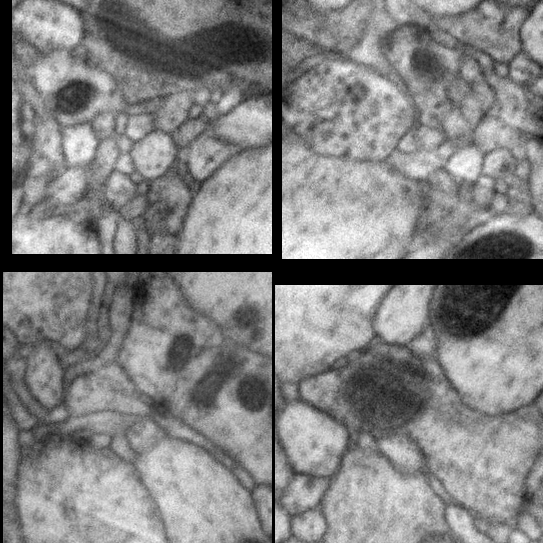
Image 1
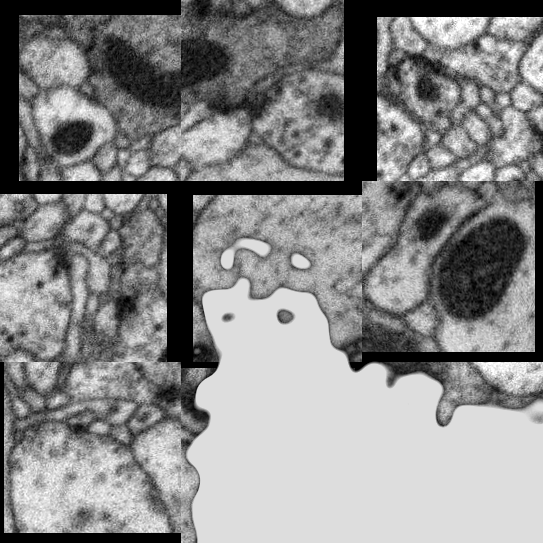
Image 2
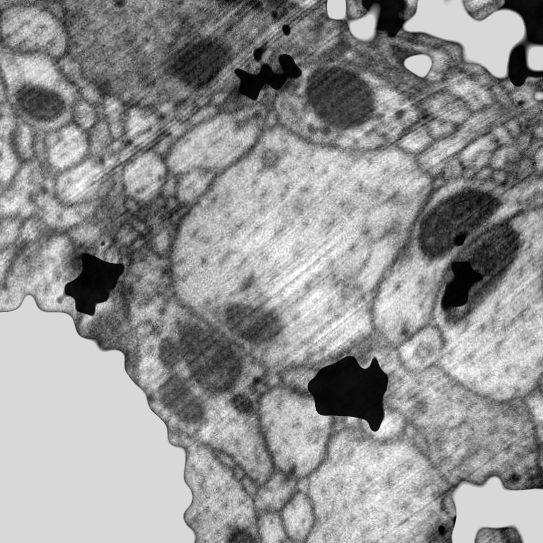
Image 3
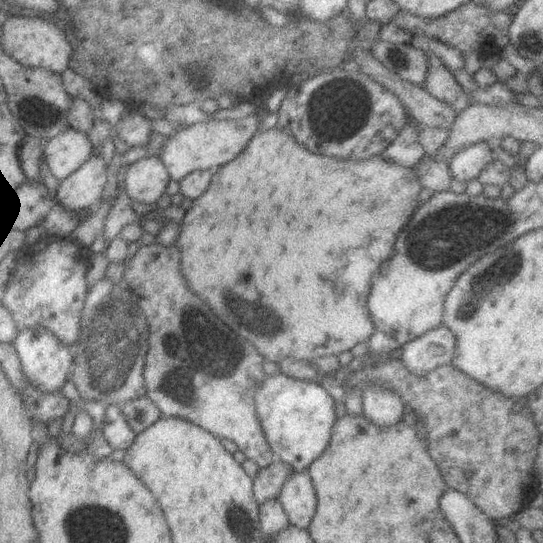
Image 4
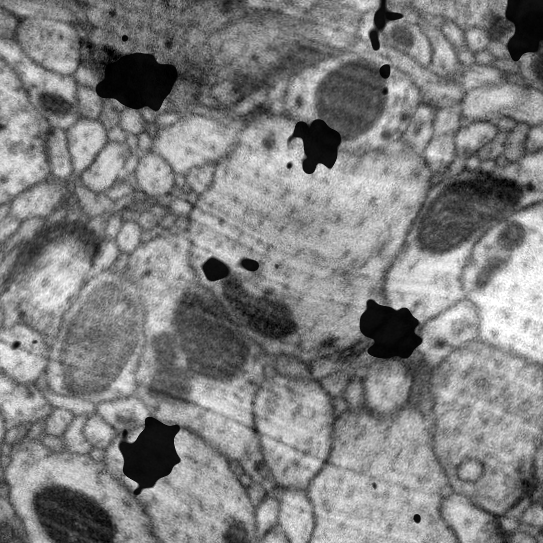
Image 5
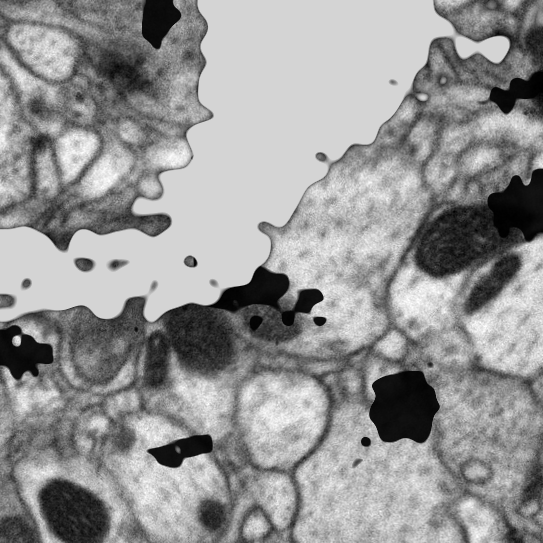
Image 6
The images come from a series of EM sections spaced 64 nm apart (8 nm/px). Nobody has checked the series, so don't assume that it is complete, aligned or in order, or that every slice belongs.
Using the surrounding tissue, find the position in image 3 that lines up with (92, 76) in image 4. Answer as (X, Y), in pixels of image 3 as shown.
(91, 64)

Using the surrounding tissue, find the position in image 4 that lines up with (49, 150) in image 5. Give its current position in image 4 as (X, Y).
(25, 161)

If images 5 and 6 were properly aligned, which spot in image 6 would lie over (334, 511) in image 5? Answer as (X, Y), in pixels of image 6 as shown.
(323, 492)

